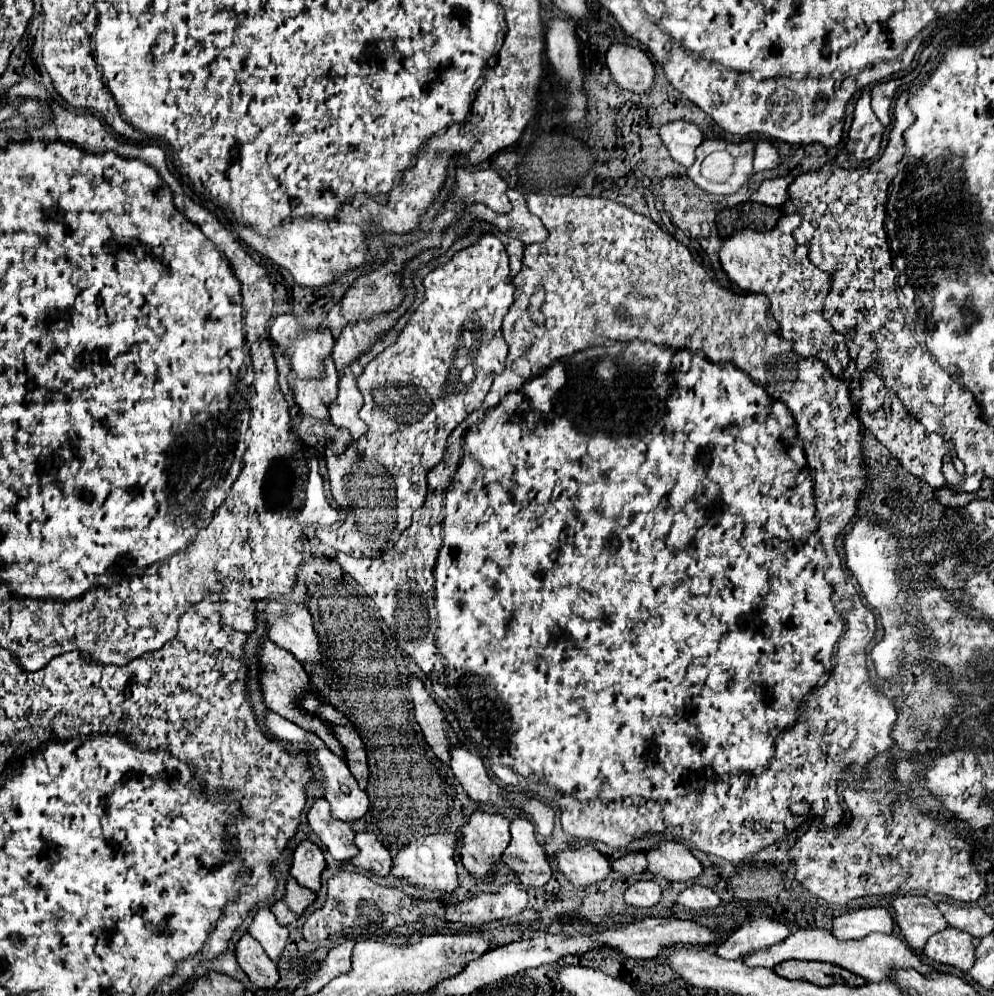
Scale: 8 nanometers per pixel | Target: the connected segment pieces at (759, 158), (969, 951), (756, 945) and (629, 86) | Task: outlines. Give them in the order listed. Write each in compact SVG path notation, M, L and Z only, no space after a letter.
M759 140L755 150L755 172L771 170L779 164L779 152L771 140Z
M949 926L927 940L923 954L933 962L949 964L967 972L975 962L975 944L971 934Z
M757 916L749 922L741 924L733 934L717 948L717 954L727 960L735 960L737 956L779 944L789 936L787 922L781 922L773 916Z
M613 42L605 54L607 68L615 82L635 94L643 94L653 84L653 64L649 56L627 42Z

